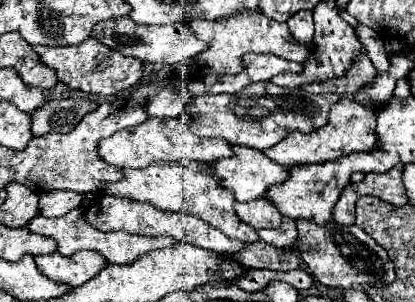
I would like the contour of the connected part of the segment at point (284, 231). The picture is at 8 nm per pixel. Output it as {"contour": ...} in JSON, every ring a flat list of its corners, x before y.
{"contour":[[287,220,287,224,283,222,279,228,273,228,273,230,257,230,257,234,261,240,273,246,291,246,297,242,295,220]]}

